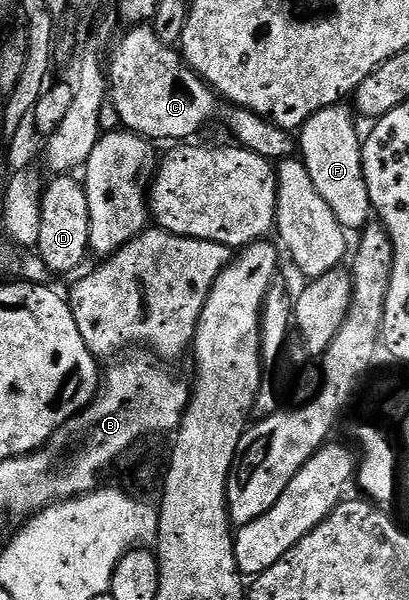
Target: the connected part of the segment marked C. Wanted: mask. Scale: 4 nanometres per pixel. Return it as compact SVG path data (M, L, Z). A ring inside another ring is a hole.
M133 26L115 46L107 64L109 100L124 129L150 142L185 142L217 116L219 97L188 64L180 51L164 45L149 26Z

